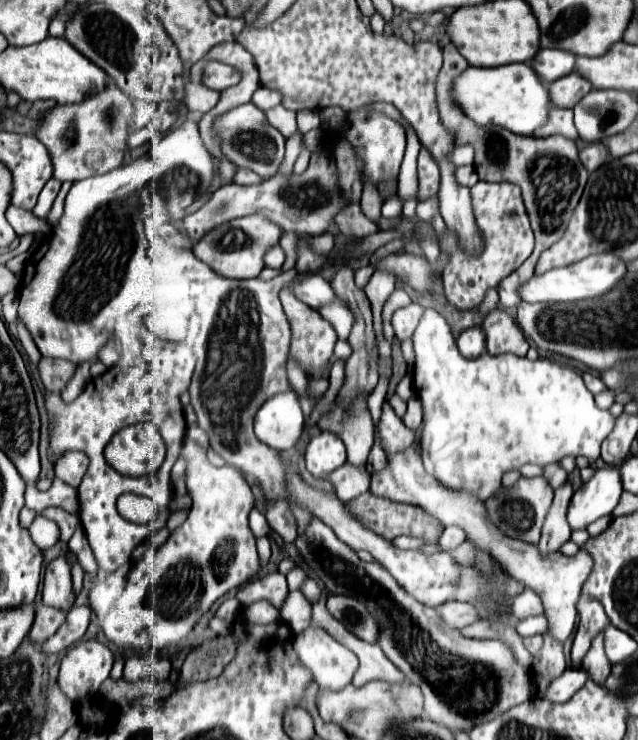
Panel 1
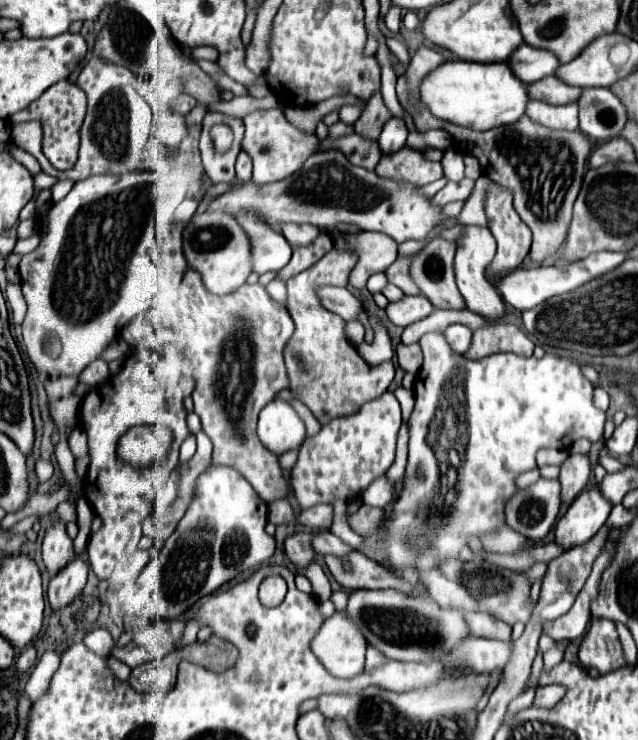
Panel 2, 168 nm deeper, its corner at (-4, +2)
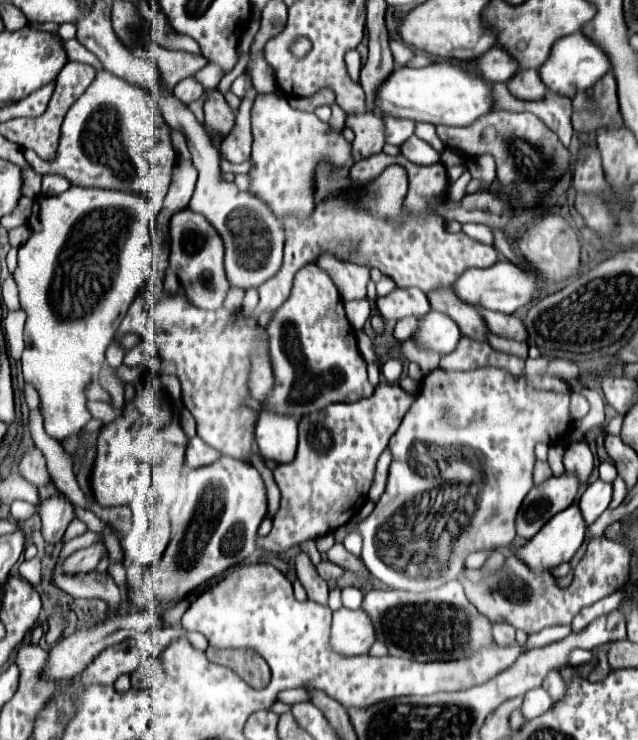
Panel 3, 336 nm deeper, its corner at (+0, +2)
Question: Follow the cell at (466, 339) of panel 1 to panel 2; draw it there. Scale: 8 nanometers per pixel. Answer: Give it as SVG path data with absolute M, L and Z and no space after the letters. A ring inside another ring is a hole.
M448 325L444 329L444 337L446 337L448 345L460 355L466 353L472 343L472 331L466 325Z

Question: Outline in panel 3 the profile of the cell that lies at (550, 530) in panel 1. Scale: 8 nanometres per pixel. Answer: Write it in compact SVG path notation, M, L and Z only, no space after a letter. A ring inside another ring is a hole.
M570 443L564 453L564 467L566 473L574 473L580 483L586 483L592 469L594 469L594 457L586 443Z

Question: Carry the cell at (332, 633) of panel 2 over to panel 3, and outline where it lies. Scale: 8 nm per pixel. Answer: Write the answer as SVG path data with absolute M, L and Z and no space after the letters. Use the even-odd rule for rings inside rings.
M338 609L334 611L330 629L330 647L338 655L358 657L368 653L374 643L374 627L362 609Z

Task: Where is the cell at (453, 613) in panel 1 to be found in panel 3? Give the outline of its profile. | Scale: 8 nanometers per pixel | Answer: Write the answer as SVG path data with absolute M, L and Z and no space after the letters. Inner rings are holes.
M494 623L492 625L492 637L498 645L508 645L510 641L514 641L514 627L506 625L506 623Z

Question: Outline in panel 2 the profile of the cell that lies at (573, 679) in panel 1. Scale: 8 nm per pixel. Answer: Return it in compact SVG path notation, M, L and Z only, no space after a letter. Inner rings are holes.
M540 685L540 687L536 687L534 705L550 709L564 697L564 693L566 693L566 689L562 685Z

